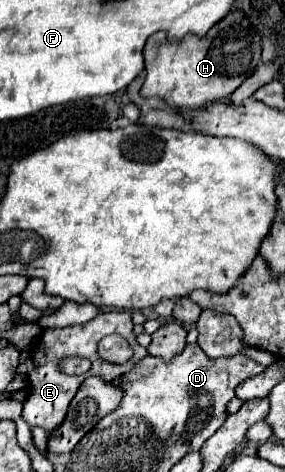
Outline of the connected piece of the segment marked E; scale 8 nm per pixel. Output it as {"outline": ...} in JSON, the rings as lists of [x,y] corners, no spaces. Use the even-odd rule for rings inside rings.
{"outline":[[[111,311],[111,313],[99,313],[97,317],[93,317],[89,323],[85,325],[75,325],[75,327],[63,327],[63,329],[45,329],[33,349],[33,363],[35,363],[35,369],[27,375],[27,381],[29,381],[29,395],[27,395],[27,401],[23,405],[23,417],[27,419],[27,423],[33,427],[33,425],[41,425],[47,433],[53,431],[53,427],[57,427],[57,423],[61,423],[61,419],[65,419],[65,413],[67,413],[67,407],[71,403],[71,399],[75,397],[79,385],[83,383],[85,375],[77,375],[77,377],[71,377],[71,375],[65,375],[59,371],[57,363],[61,357],[71,357],[71,355],[79,355],[79,357],[89,357],[89,361],[93,363],[91,369],[85,373],[85,375],[93,375],[93,373],[103,373],[103,379],[105,381],[115,381],[119,379],[121,375],[125,375],[125,371],[131,371],[133,365],[139,363],[141,357],[147,357],[147,349],[141,347],[133,335],[133,321],[131,321],[131,313],[127,311]],[[111,333],[121,333],[125,335],[125,339],[129,342],[129,345],[133,347],[133,357],[123,363],[123,365],[115,365],[115,363],[109,363],[105,359],[101,359],[97,355],[97,343],[111,335]]]}

